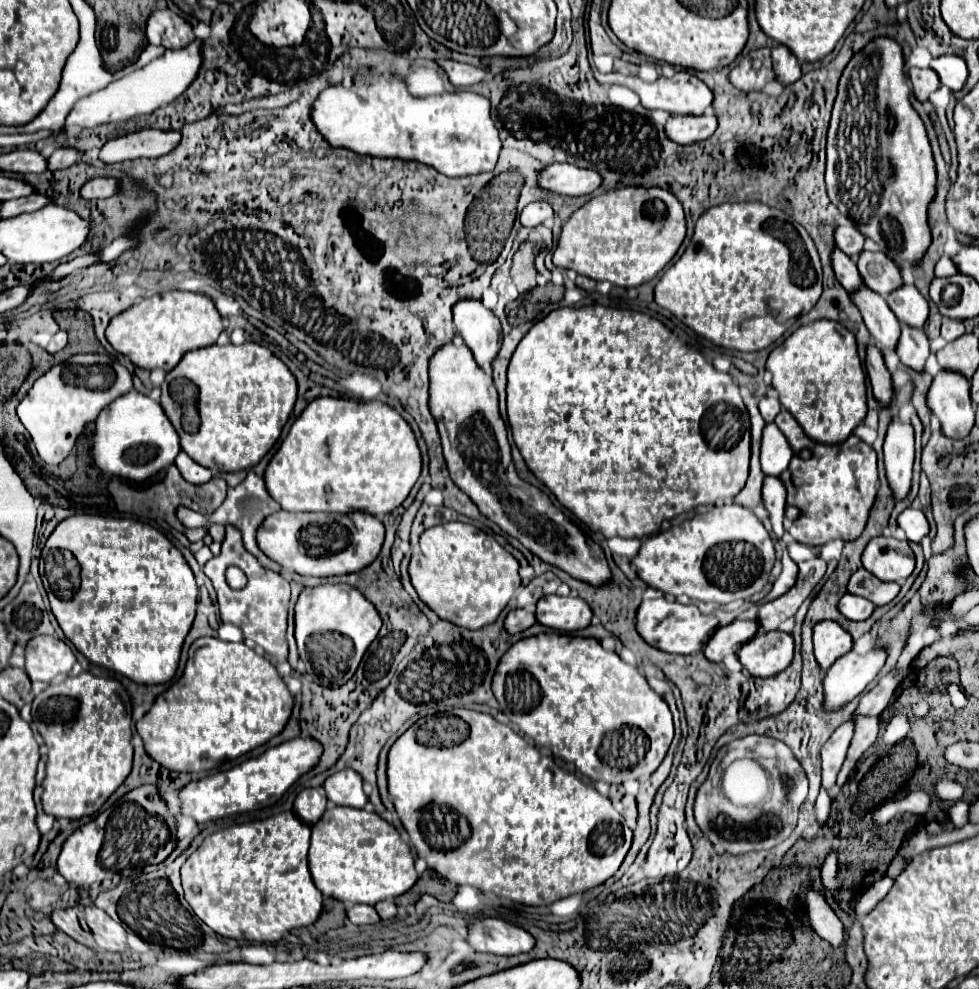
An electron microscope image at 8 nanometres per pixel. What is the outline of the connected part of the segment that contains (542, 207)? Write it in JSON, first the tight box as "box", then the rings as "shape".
{"box":[520,202,552,228],"shape":[[[530,202],[520,214],[520,222],[528,228],[534,228],[550,216],[552,216],[552,206],[548,202]]]}

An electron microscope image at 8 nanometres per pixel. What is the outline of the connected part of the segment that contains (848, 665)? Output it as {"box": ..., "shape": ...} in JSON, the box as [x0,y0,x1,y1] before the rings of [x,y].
{"box":[824,650,886,712],"shape":[[[870,650],[864,656],[848,652],[834,662],[824,676],[824,712],[838,712],[876,678],[886,662],[884,650]]]}

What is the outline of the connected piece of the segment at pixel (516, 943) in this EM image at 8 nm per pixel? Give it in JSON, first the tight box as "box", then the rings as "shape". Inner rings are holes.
{"box":[468,918,536,956],"shape":[[[502,918],[478,920],[470,930],[468,942],[474,946],[476,952],[504,954],[504,956],[530,952],[536,944],[530,932]]]}

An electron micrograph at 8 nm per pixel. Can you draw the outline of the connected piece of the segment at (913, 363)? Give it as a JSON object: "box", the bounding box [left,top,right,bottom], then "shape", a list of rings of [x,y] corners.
{"box":[896,326,930,372],"shape":[[[902,326],[902,336],[896,348],[896,354],[900,362],[916,372],[926,370],[926,360],[930,356],[928,348],[928,336],[924,330],[916,330],[910,326]]]}

